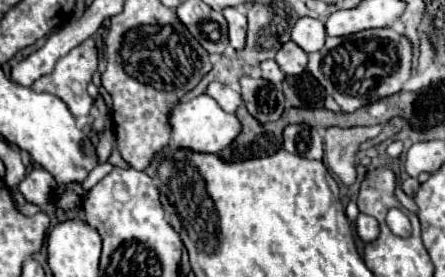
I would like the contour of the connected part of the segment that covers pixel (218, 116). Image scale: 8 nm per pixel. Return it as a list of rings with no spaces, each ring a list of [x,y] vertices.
[[[208,94],[192,98],[190,102],[178,102],[170,114],[170,126],[174,148],[190,148],[196,152],[212,152],[212,154],[222,152],[242,132],[242,124],[236,118],[236,114],[224,112],[218,106],[218,102]]]

